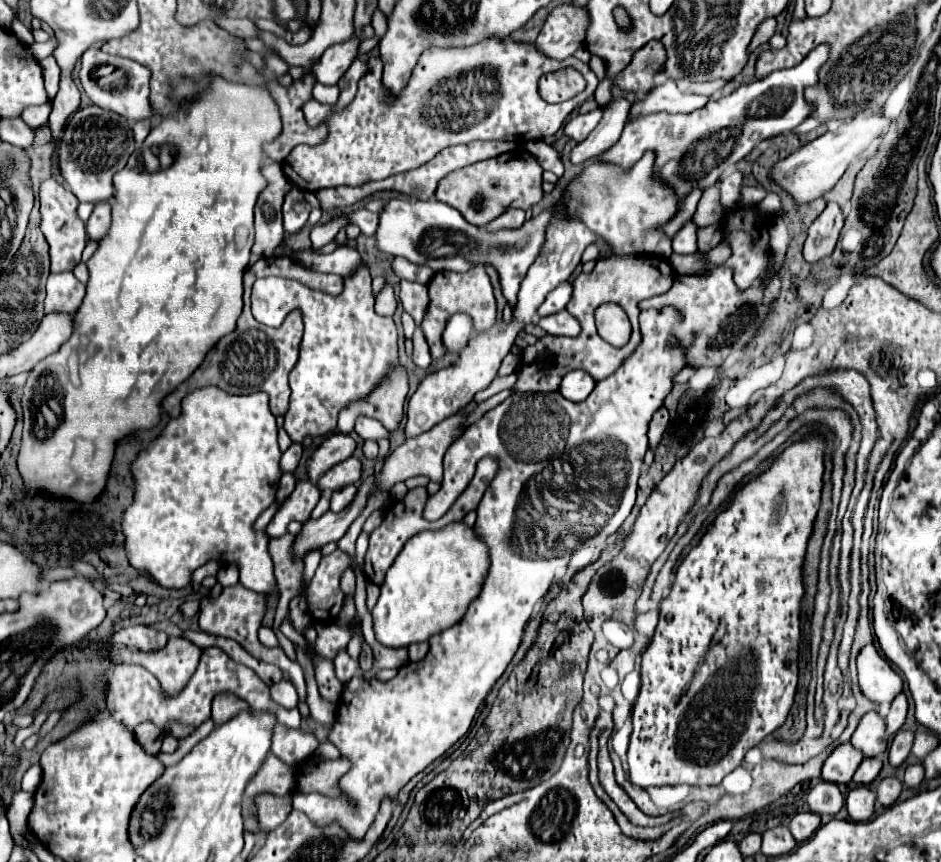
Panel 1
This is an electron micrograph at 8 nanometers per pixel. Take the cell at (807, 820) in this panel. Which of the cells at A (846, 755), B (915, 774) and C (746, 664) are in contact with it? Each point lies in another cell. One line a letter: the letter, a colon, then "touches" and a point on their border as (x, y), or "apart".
A: apart
B: apart
C: apart

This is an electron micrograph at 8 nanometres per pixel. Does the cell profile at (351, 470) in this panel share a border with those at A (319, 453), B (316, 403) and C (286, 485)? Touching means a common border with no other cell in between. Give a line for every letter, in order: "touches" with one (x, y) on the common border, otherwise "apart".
A: touches (332, 467)
B: apart
C: apart

